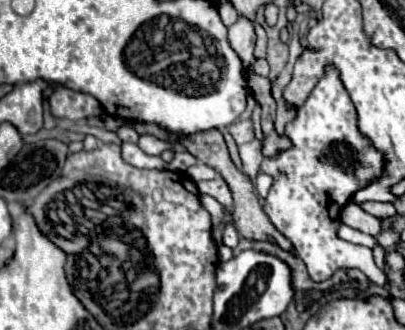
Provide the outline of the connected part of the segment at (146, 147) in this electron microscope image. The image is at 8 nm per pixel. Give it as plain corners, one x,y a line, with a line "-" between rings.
151,134
139,136
139,146
141,146
143,152
153,154
153,156
159,156
163,150
167,150
167,142
157,138
157,136
151,136

